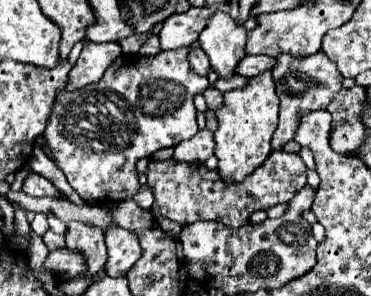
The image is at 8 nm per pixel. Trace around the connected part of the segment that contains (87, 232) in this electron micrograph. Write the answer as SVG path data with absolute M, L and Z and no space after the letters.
M72 221L66 229L66 245L80 249L88 259L88 273L96 275L106 263L106 241L104 233L96 225Z

